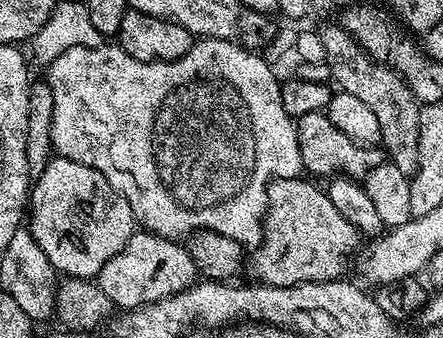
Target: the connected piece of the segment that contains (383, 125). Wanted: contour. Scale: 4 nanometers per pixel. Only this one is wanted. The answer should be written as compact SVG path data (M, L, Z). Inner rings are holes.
M333 23L320 30L323 39L325 62L331 67L331 78L337 81L336 88L347 95L355 95L379 119L381 145L388 164L410 175L419 167L419 115L422 104L417 100L404 77L388 64L374 61L353 36L340 24Z

